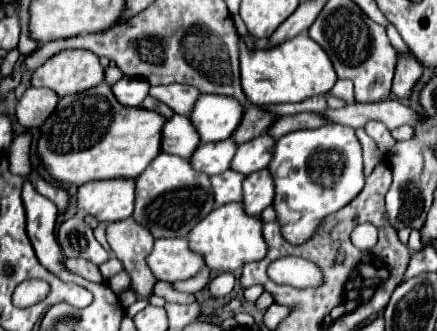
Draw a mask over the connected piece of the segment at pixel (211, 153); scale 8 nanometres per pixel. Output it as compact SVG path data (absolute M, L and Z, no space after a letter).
M228 139L228 141L218 141L218 143L208 143L208 145L200 145L190 163L196 171L202 171L202 173L208 173L210 177L212 175L220 175L224 171L230 169L230 163L232 163L232 157L236 153L238 145Z

